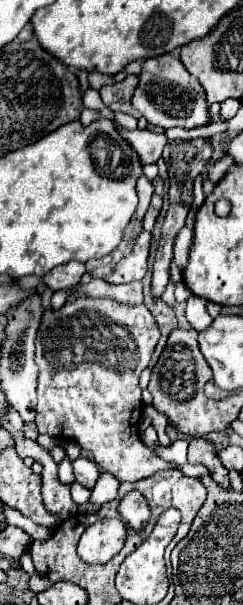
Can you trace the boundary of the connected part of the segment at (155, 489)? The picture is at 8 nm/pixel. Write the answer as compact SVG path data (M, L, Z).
M160 471L160 473L154 473L152 477L148 477L148 479L140 479L140 481L136 481L136 483L120 483L118 497L116 497L114 501L102 505L102 509L100 509L100 513L96 515L96 519L100 519L102 511L104 511L106 517L116 515L116 505L118 505L120 495L124 495L124 493L130 491L130 489L138 489L138 491L144 493L144 497L148 499L148 503L150 503L150 507L152 507L152 521L156 521L156 519L158 519L164 511L168 511L170 507L174 507L174 509L178 509L178 511L182 513L180 529L176 531L174 539L172 539L170 545L166 547L166 563L168 563L168 567L170 567L170 551L174 549L174 545L176 545L180 539L186 537L186 533L190 531L190 525L192 525L196 513L200 511L200 507L202 507L202 503L204 503L204 499L206 499L206 487L204 487L204 483L200 481L200 477L186 477L182 471Z

